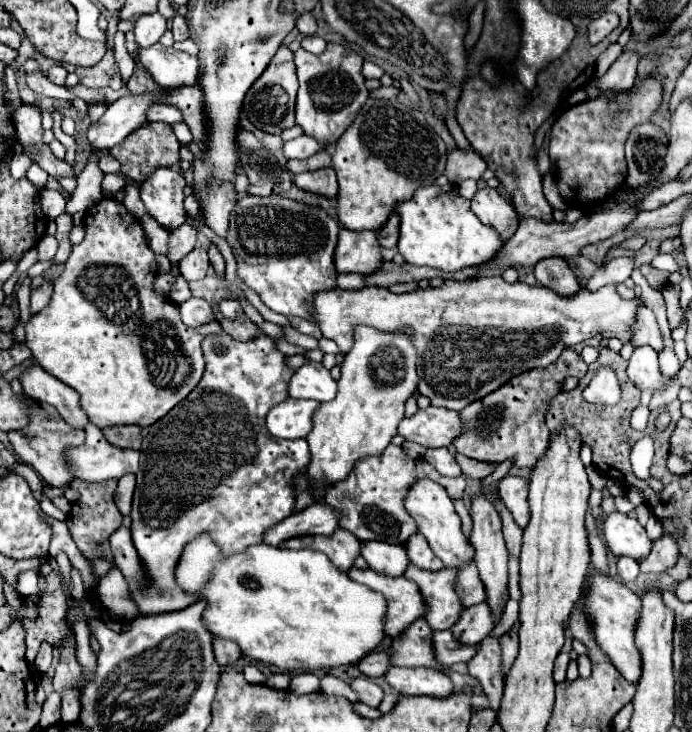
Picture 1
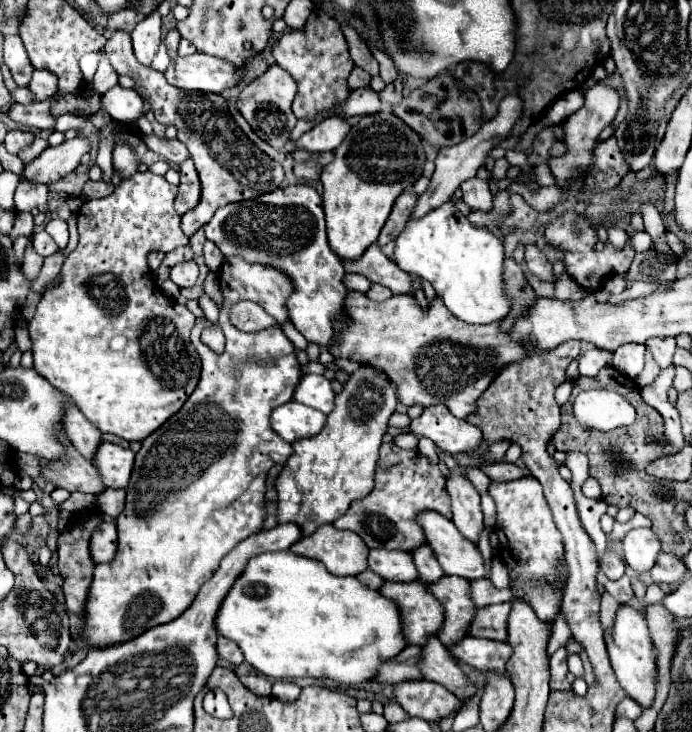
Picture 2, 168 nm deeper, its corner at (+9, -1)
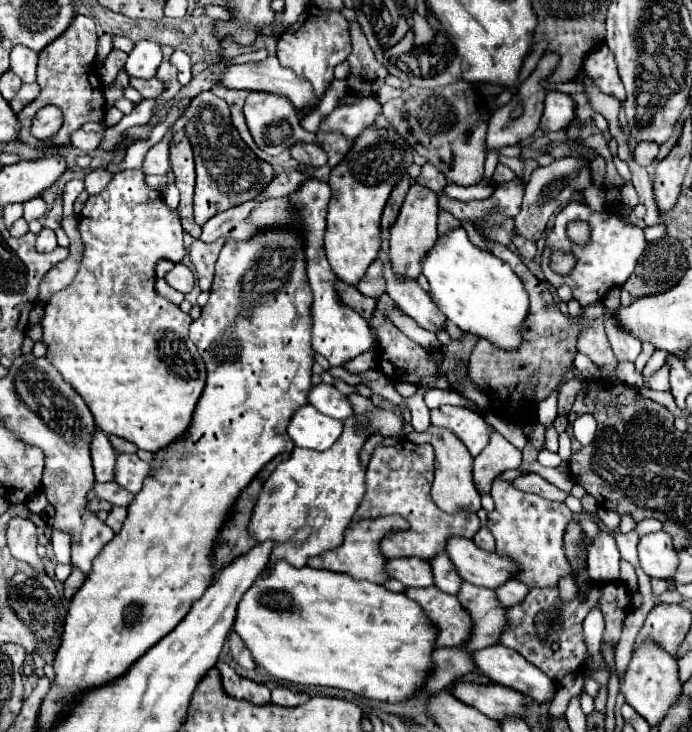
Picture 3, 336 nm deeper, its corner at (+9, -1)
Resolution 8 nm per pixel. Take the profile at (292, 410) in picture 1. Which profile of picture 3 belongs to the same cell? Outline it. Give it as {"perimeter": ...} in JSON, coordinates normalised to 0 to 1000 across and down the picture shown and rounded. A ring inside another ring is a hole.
{"perimeter":[[[442,552],[425,563],[413,590],[434,612],[474,615],[494,593],[494,577],[468,568],[454,555]]]}

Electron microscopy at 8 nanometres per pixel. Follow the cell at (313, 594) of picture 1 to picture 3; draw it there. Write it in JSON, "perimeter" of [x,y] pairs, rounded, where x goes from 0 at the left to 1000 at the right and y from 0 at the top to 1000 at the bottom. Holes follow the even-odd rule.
{"perimeter":[[[402,765],[393,776],[384,773],[376,781],[376,787],[367,792],[367,798],[353,809],[353,814],[344,825],[344,833],[341,833],[341,847],[338,847],[335,861],[350,872],[355,885],[364,891],[367,904],[402,929],[416,929],[416,932],[428,932],[428,934],[494,940],[494,943],[506,943],[512,948],[540,954],[540,956],[555,956],[555,959],[581,959],[601,940],[610,937],[616,921],[621,918],[621,893],[627,888],[627,861],[621,861],[621,855],[616,855],[616,844],[610,844],[610,831],[598,820],[587,817],[584,811],[564,809],[549,798],[517,795],[517,792],[506,790],[503,784],[488,784],[488,781],[477,781],[477,779],[457,779],[457,776],[448,776],[448,773],[425,776],[413,765]]]}

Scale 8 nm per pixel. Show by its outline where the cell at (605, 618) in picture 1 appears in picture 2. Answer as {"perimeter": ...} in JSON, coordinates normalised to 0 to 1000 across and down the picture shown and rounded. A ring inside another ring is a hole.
{"perimeter":[[[899,825],[890,836],[890,855],[887,855],[887,869],[876,866],[876,883],[882,893],[882,907],[887,913],[887,921],[893,926],[893,934],[899,943],[919,956],[928,967],[939,967],[948,951],[948,896],[945,896],[945,877],[939,872],[934,844],[928,836]]]}

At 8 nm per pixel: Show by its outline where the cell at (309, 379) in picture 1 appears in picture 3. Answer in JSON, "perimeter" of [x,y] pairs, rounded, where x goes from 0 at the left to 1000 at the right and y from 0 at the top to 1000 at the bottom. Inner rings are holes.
{"perimeter":[[[454,525],[445,536],[445,552],[486,574],[497,574],[512,563],[503,544],[491,538],[480,525]]]}

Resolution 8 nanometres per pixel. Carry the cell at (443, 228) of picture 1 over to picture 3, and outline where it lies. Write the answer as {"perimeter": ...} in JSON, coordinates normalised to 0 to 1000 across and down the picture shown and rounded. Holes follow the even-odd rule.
{"perimeter":[[[668,309],[636,320],[624,342],[610,350],[607,363],[621,385],[621,407],[665,451],[705,462],[728,478],[751,470],[749,451],[763,429],[763,402],[754,383],[711,344],[685,336]]]}

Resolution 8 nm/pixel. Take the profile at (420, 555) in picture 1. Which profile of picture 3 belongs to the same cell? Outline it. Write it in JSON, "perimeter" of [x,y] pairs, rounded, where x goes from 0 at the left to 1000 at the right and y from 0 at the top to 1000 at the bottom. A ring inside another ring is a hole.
{"perimeter":[[[642,754],[630,757],[630,760],[621,765],[621,773],[624,773],[624,787],[627,787],[627,801],[636,803],[636,806],[645,809],[645,811],[659,811],[668,792],[659,787],[656,773],[653,773],[653,768],[647,765],[647,760],[645,760]]]}

